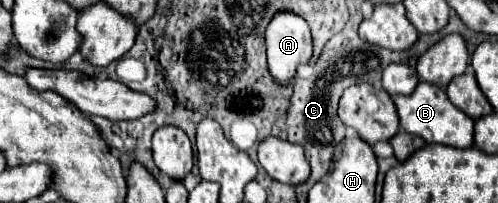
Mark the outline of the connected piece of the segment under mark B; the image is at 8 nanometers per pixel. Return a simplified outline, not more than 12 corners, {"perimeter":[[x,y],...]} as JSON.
{"perimeter":[[441,87],[397,95],[401,129],[455,149],[473,145],[473,119]]}

